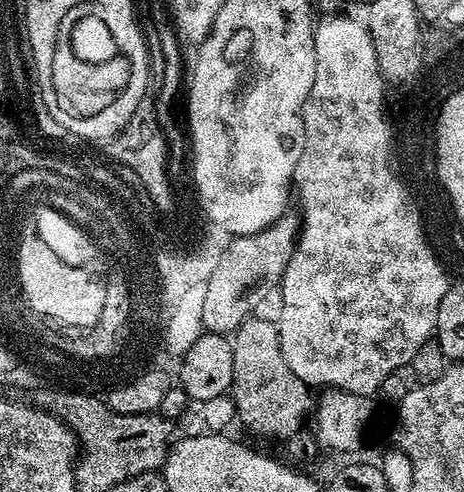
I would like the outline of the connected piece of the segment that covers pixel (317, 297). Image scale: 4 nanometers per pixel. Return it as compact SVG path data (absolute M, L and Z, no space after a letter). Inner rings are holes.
M326 16L315 25L314 47L316 48L316 80L312 80L312 92L308 92L306 104L302 108L302 119L306 129L304 148L300 152L300 160L296 164L296 172L292 183L296 191L297 209L300 211L301 230L298 233L298 241L294 245L291 259L284 268L280 293L282 303L278 306L278 318L276 325L280 336L280 352L300 376L306 385L311 388L329 388L331 390L343 390L348 393L376 395L378 389L389 380L390 374L397 372L401 366L409 367L414 361L418 349L431 341L438 324L438 309L440 300L444 300L447 287L443 282L442 274L434 259L425 250L422 244L422 234L419 233L418 215L415 214L414 206L407 201L402 186L394 179L390 168L385 166L387 155L387 132L386 125L382 120L380 93L386 89L385 84L379 84L378 79L383 77L382 70L376 60L376 48L365 21L354 18L338 18L340 16Z

